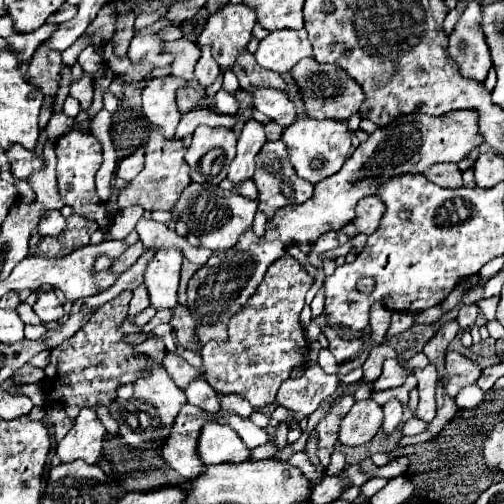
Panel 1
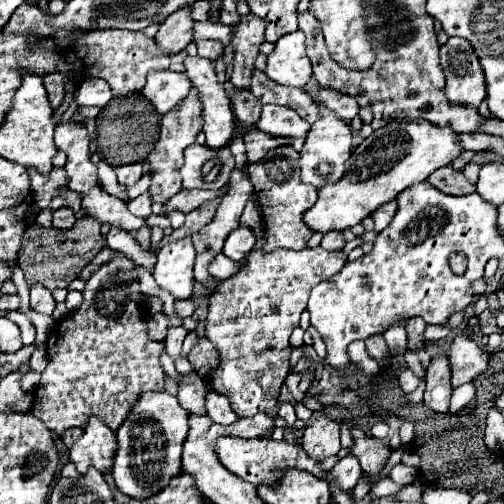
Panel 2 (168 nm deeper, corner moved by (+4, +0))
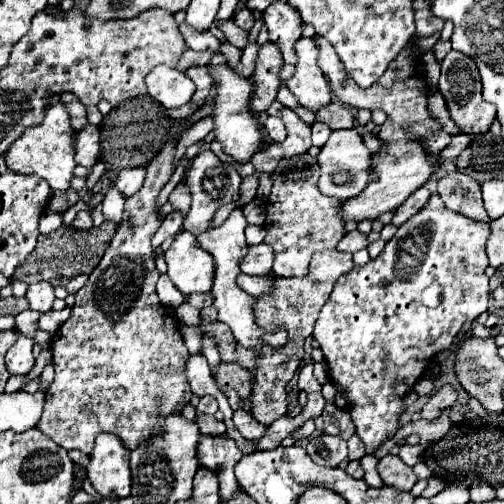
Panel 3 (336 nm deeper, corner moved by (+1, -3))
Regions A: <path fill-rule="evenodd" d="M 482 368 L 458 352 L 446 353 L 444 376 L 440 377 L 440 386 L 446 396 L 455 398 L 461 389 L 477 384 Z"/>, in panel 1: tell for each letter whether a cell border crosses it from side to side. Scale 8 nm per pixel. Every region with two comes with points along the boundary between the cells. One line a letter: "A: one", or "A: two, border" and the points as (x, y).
A: one

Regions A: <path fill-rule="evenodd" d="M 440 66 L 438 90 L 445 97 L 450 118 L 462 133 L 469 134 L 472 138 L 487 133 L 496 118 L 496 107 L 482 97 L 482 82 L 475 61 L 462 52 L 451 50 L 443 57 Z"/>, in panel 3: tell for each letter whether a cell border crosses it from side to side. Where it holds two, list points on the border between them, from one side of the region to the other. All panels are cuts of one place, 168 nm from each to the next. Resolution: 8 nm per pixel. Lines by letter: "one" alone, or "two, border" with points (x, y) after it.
A: one

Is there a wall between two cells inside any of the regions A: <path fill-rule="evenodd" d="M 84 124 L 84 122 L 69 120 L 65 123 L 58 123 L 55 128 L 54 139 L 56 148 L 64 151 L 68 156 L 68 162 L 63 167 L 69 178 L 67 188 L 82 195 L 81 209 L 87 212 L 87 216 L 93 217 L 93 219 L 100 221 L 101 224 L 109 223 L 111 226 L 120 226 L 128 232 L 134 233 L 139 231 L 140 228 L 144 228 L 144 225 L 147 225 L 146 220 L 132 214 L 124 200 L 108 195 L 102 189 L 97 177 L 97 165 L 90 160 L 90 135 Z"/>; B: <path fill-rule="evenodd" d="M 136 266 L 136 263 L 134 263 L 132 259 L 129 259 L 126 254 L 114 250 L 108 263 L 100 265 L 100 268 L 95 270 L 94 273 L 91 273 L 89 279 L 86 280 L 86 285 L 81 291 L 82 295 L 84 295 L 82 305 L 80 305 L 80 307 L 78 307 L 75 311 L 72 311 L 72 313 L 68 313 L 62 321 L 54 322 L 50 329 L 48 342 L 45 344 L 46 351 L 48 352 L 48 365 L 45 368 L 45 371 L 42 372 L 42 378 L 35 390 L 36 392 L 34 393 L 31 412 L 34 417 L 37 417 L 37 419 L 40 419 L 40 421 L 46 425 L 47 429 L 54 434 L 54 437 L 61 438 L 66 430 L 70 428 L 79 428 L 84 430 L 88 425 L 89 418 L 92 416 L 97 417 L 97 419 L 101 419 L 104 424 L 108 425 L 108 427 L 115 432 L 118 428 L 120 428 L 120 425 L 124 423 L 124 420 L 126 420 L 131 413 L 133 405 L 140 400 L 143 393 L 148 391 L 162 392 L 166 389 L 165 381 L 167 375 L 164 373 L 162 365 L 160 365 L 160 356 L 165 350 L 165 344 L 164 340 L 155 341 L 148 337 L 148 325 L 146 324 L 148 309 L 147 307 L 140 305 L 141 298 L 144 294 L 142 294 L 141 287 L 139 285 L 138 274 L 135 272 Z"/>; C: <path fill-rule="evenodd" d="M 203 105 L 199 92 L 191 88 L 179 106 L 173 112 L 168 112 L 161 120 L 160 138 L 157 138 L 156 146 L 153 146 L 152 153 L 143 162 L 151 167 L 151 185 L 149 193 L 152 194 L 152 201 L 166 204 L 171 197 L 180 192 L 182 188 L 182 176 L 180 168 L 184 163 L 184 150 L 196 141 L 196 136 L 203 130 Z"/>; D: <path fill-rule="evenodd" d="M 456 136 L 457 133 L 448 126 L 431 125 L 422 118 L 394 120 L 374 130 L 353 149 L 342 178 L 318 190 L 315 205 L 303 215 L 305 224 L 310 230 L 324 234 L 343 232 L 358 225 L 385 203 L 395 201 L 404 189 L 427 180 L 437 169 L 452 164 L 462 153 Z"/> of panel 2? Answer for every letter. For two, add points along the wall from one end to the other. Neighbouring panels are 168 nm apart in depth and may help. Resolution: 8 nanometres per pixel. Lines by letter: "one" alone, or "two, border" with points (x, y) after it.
A: one
B: one
C: one
D: one

